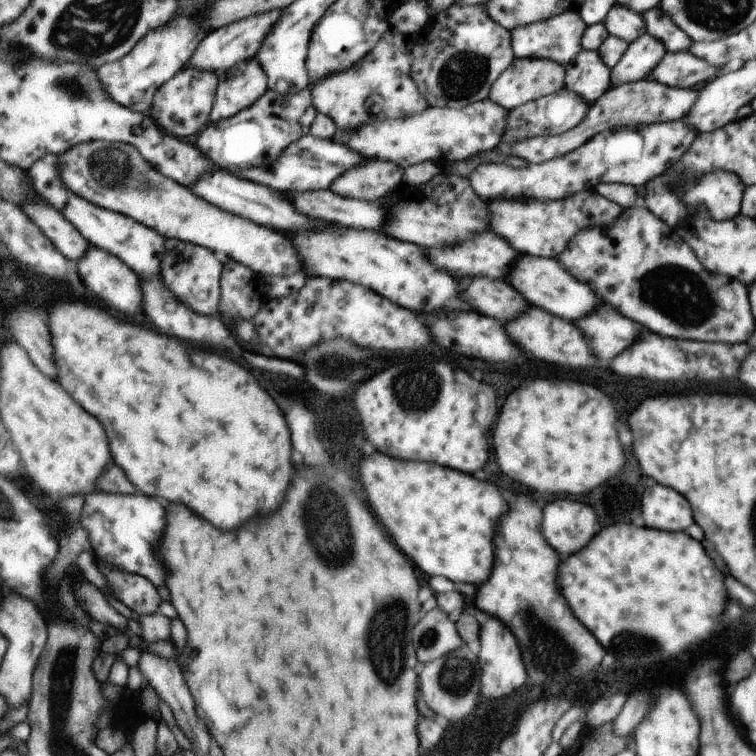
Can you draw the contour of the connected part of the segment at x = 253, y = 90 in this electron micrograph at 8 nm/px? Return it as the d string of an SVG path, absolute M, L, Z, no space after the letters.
M255 58L237 63L226 73L220 73L210 122L221 122L249 108L268 90L268 77Z

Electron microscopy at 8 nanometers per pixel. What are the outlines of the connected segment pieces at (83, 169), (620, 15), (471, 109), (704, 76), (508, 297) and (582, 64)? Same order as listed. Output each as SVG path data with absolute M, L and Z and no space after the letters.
M105 140L79 144L61 155L59 168L61 178L70 192L75 192L92 204L101 204L101 208L133 216L137 222L157 228L157 232L167 238L179 238L185 242L207 246L215 252L225 252L235 262L265 278L281 277L303 270L301 260L289 238L269 228L255 226L245 218L233 216L231 212L225 212L199 196L195 198L189 188L185 190L185 186L157 172L131 144Z
M614 4L602 21L608 35L629 44L646 33L646 22L641 13Z
M488 98L470 103L460 109L427 107L423 112L405 116L405 120L369 120L357 130L339 130L333 132L333 140L343 142L343 146L366 158L387 160L395 166L412 166L425 160L431 160L440 166L463 161L477 153L492 150L502 140L508 119L508 110L494 104Z
M686 52L667 53L650 73L647 80L656 81L669 87L691 89L701 82L712 80L719 73L738 64L718 67L704 59Z
M465 278L465 284L461 284L461 288L469 292L469 300L473 300L473 308L477 306L477 312L493 316L495 320L509 322L527 310L523 296L501 280Z
M596 51L579 52L573 60L567 62L564 68L564 87L568 92L573 92L587 104L595 103L611 87L611 70L600 60Z

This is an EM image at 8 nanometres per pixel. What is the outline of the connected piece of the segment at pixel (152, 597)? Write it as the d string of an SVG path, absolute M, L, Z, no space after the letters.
M101 568L105 576L109 578L109 584L113 588L113 595L119 598L119 601L138 616L153 615L159 612L161 606L161 594L159 590L143 576L133 576L127 574L119 568Z

